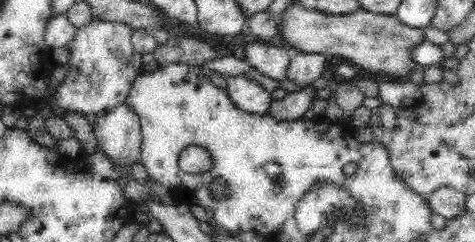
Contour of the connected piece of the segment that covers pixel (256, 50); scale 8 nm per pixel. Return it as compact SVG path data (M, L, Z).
M246 46L243 60L267 78L283 81L288 76L289 61L292 53L285 54L275 46Z

